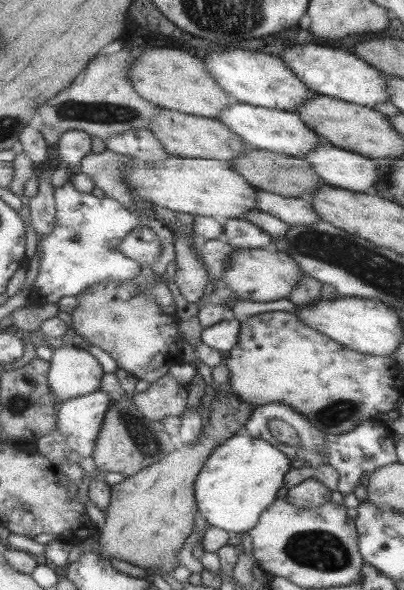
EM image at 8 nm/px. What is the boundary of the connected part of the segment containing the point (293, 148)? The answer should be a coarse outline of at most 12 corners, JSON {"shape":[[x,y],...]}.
{"shape":[[233,101],[217,119],[250,148],[303,158],[321,141],[295,111]]}

